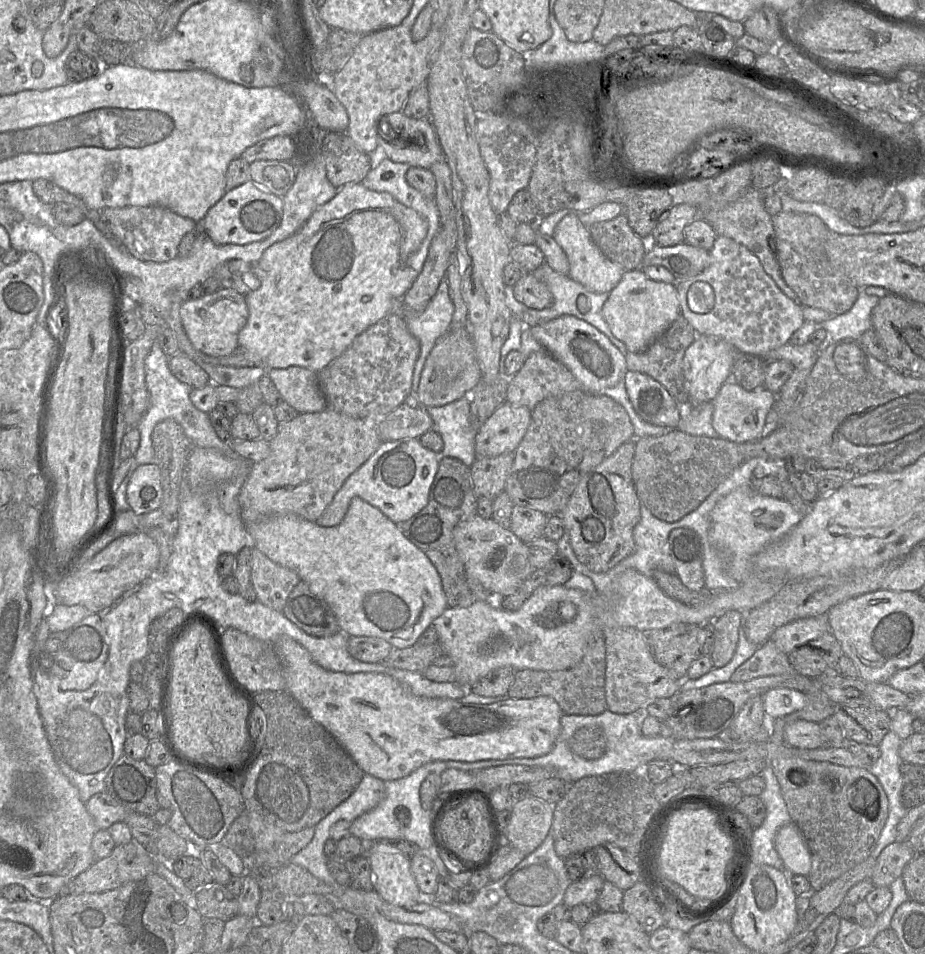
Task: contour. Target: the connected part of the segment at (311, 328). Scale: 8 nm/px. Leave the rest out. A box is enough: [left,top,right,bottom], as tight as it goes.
[238,183,428,373]

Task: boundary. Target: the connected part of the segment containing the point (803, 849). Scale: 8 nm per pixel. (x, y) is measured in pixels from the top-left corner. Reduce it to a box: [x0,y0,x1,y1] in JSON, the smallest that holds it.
[775,823,811,877]

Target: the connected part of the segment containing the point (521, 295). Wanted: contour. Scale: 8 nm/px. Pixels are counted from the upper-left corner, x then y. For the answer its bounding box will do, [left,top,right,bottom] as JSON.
[512,273,554,309]

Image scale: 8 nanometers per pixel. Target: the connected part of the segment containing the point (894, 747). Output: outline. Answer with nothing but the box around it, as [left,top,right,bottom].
[865,729,907,860]

